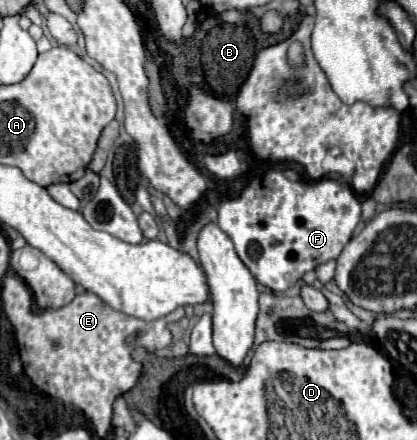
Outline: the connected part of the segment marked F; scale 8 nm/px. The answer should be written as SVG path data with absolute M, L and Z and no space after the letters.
M271 169L265 175L251 179L237 197L221 197L217 215L219 227L231 237L239 259L251 275L271 291L285 291L301 281L307 271L339 257L361 221L361 201L351 187L345 187L339 181L289 181L281 171Z

